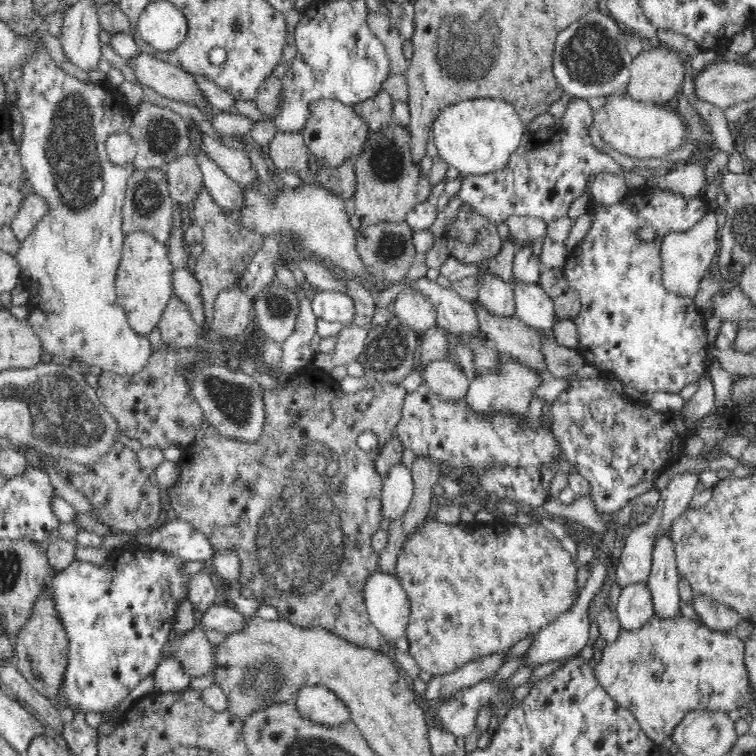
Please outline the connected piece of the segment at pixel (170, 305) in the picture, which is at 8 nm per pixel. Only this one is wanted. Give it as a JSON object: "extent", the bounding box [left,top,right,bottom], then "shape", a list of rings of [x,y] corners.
{"extent":[158,295,199,348],"shape":[[[172,295],[164,307],[158,327],[162,340],[172,348],[188,348],[198,340],[199,328],[188,305]]]}

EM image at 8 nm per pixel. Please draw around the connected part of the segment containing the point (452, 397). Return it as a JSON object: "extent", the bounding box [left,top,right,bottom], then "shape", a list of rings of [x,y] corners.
{"extent":[422,361,469,403],"shape":[[[434,361],[422,367],[423,383],[440,399],[458,403],[465,399],[469,381],[463,372],[449,361]]]}

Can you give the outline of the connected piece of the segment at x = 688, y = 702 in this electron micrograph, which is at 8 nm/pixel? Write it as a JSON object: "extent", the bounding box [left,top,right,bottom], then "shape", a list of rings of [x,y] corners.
{"extent":[593,615,754,745],"shape":[[[652,615],[640,628],[622,629],[616,642],[603,649],[600,663],[593,668],[600,686],[622,708],[628,707],[636,717],[642,730],[658,745],[671,736],[672,731],[690,711],[738,709],[738,706],[754,704],[750,694],[750,676],[744,664],[745,643],[735,634],[726,635],[713,631],[700,621],[683,615],[671,619],[660,619]]]}

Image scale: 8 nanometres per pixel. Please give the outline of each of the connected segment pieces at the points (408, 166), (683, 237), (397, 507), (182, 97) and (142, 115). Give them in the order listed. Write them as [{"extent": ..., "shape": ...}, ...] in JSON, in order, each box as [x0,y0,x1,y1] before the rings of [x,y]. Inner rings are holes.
[{"extent":[354,122,432,227],"shape":[[[391,122],[365,138],[360,156],[354,161],[358,183],[355,213],[360,217],[361,227],[380,221],[402,222],[412,208],[428,198],[432,185],[429,178],[420,173],[421,166],[416,164],[410,151],[410,138],[409,129]]]},{"extent":[660,212,718,300],"shape":[[[708,212],[690,230],[670,232],[662,238],[660,248],[662,280],[671,295],[688,296],[694,300],[700,281],[716,256],[718,250],[716,234],[718,234],[718,220],[714,212]]]},{"extent":[382,461,413,522],"shape":[[[400,461],[393,465],[386,477],[383,478],[382,487],[382,514],[390,522],[401,517],[413,498],[413,476],[410,470]]]},{"extent":[128,51,206,106],"shape":[[[141,51],[128,62],[140,84],[188,106],[206,106],[206,95],[191,72]]]},{"extent":[127,100,191,170],"shape":[[[148,100],[141,101],[139,109],[133,114],[132,126],[127,131],[136,143],[136,156],[132,162],[135,170],[150,168],[164,169],[172,160],[191,150],[188,128],[180,114],[169,107],[162,107]]]}]

